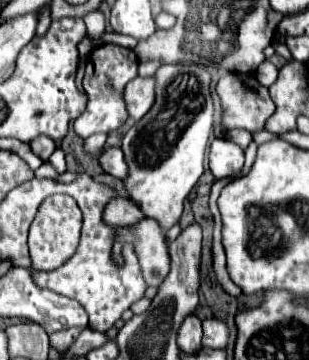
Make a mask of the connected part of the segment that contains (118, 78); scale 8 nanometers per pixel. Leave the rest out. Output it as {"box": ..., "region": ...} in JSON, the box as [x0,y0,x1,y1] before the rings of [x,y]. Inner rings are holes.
{"box":[74,44,138,138],"region":[[[102,44],[96,46],[88,58],[86,74],[82,80],[82,86],[88,94],[88,106],[86,110],[74,120],[74,130],[80,138],[88,138],[96,132],[112,132],[124,124],[128,118],[126,102],[124,102],[124,86],[138,74],[138,58],[134,50],[116,46],[116,44]],[[112,76],[112,88],[108,88],[106,80]]]}

